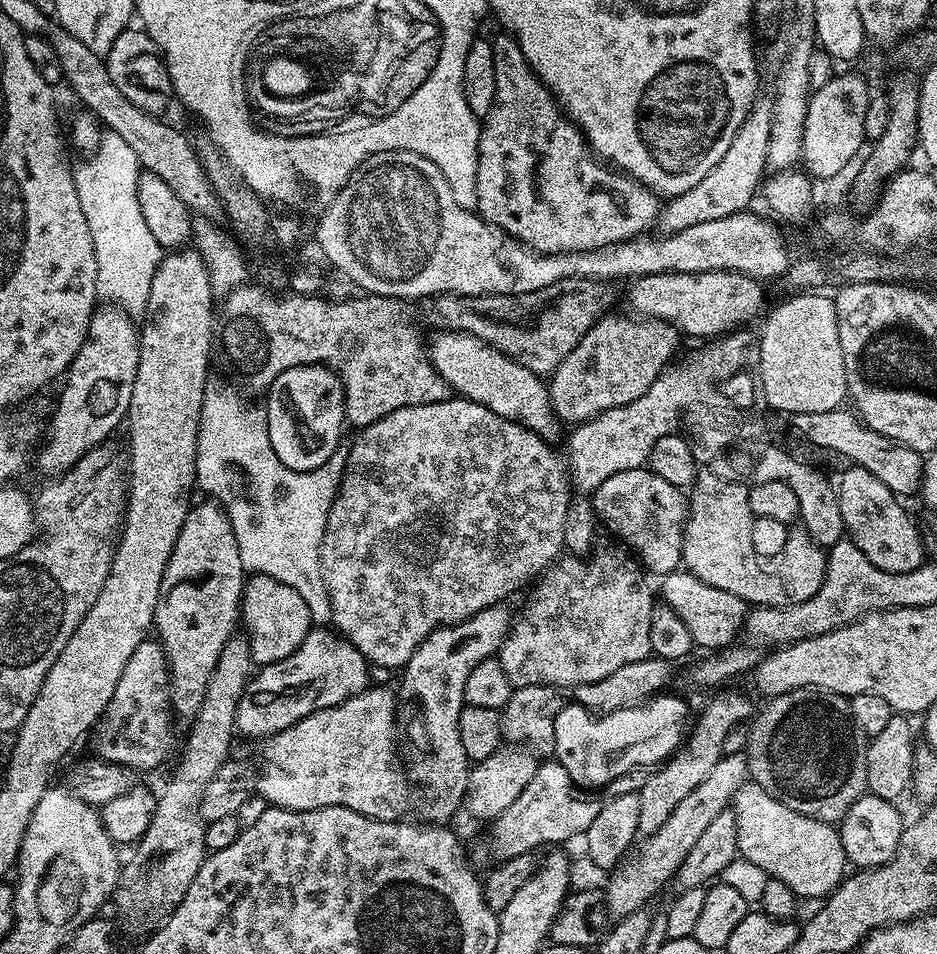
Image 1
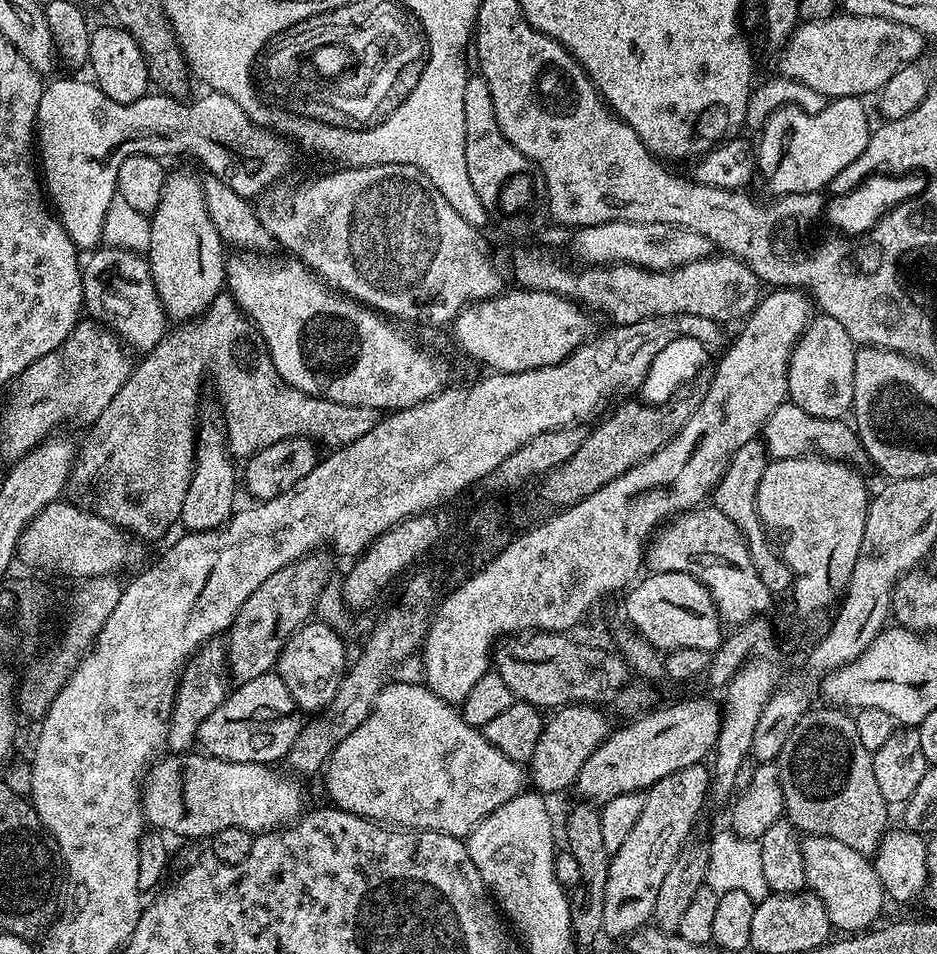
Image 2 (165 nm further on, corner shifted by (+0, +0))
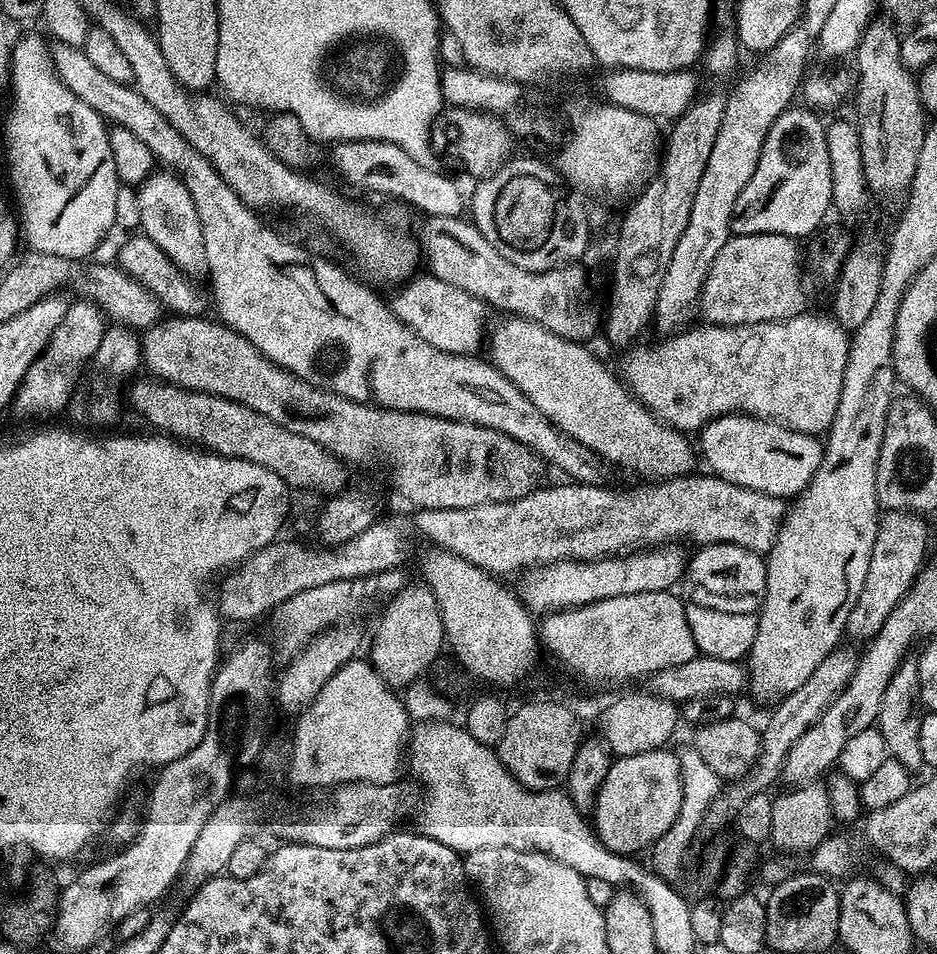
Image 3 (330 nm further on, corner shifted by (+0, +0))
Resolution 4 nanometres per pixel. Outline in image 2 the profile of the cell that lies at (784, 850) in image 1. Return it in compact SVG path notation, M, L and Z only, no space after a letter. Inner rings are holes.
M805 835L802 845L805 882L816 893L822 906L826 906L833 929L840 931L841 928L844 934L859 934L871 929L886 905L884 887L876 873L875 863L832 837Z

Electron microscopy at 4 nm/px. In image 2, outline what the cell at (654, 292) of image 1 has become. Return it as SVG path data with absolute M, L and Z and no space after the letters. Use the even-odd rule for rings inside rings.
M501 291L500 295L488 300L479 300L477 304L468 304L450 325L457 346L493 373L525 372L554 366L574 354L574 350L593 335L593 317L573 300L553 292L508 291Z

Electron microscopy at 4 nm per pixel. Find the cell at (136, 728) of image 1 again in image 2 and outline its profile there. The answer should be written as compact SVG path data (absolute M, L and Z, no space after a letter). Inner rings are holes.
M213 638L200 647L200 651L188 661L188 665L180 674L168 733L168 744L173 753L187 753L197 743L202 722L206 722L206 718L210 718L210 714L214 714L214 710L222 706L229 691L230 676L226 671L226 648L219 639Z

